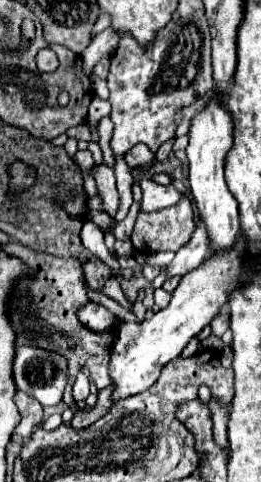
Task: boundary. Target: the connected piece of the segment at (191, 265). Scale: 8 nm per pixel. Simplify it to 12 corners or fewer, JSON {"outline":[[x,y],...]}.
{"outline":[[205,223],[197,227],[169,267],[157,275],[153,287],[161,287],[173,275],[185,275],[209,255]]}

